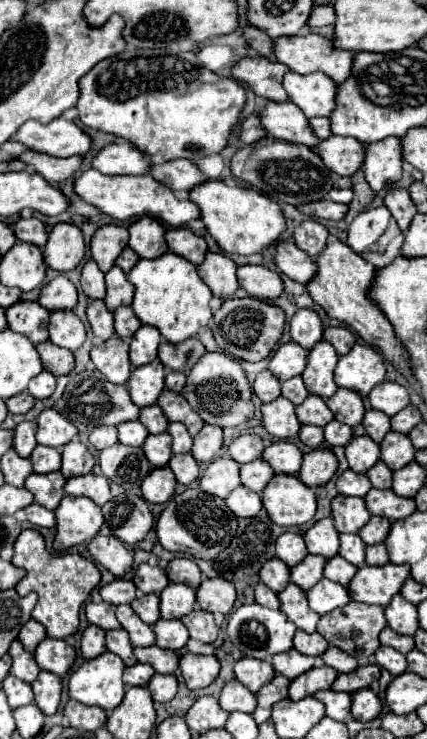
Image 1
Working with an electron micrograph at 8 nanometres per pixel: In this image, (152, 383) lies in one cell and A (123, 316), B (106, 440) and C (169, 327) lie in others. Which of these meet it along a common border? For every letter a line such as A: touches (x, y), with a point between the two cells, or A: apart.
A: apart
B: apart
C: apart

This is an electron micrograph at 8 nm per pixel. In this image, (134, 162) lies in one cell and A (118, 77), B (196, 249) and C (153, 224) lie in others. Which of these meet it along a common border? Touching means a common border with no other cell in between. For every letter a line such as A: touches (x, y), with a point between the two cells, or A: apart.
A: touches (136, 147)
B: apart
C: apart

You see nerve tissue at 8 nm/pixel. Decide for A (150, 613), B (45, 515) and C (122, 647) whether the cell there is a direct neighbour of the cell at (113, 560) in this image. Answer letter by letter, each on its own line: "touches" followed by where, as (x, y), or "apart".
A: apart
B: apart
C: apart

